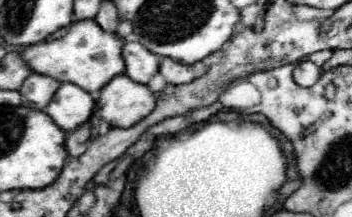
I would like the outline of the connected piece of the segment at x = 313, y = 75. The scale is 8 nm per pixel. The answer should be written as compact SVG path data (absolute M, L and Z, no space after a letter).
M301 60L295 64L295 70L293 70L293 80L299 84L299 86L313 86L321 76L321 68L315 66L313 62L309 60Z

